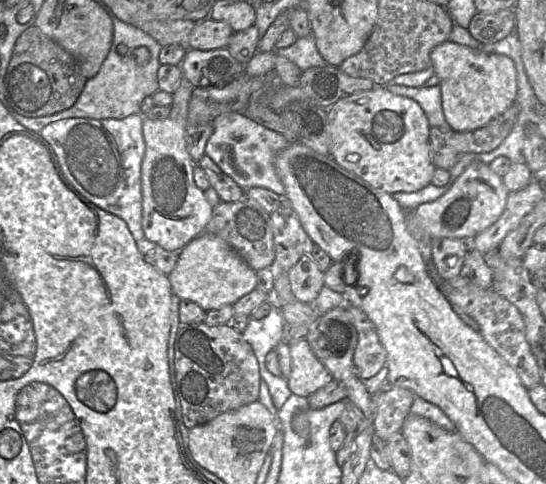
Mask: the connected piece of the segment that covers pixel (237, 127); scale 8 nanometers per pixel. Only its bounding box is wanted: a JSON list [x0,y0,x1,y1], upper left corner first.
[205,112,290,197]

